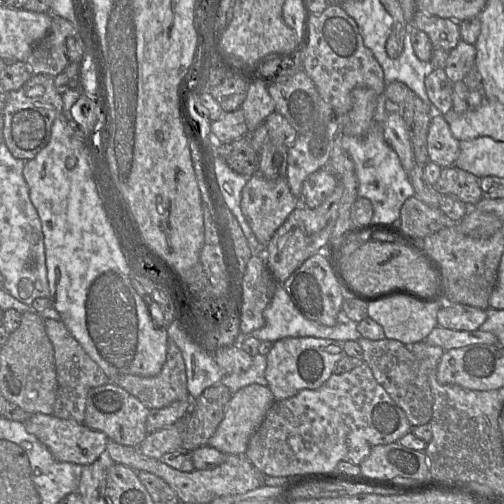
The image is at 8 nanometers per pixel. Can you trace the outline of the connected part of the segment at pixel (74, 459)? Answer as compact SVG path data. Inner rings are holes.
M34 413L24 422L26 430L35 435L52 453L55 459L85 466L95 462L106 450L108 437L100 431L75 420L63 419L54 414Z

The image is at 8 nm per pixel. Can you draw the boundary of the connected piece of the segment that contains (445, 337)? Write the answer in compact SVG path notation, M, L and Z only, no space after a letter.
M436 326L424 340L428 345L439 346L444 351L474 344L498 344L498 338L481 329L458 331Z

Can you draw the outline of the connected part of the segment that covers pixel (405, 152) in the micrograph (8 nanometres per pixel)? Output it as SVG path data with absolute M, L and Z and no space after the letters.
M400 113L388 114L383 135L387 144L397 153L404 171L408 174L415 167L413 147Z

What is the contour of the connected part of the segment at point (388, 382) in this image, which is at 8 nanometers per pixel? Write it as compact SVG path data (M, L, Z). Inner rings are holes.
M360 337L357 342L363 350L363 362L372 370L377 383L404 411L410 425L417 427L428 424L432 418L434 397L428 376L410 348L398 340L388 338L370 340Z

